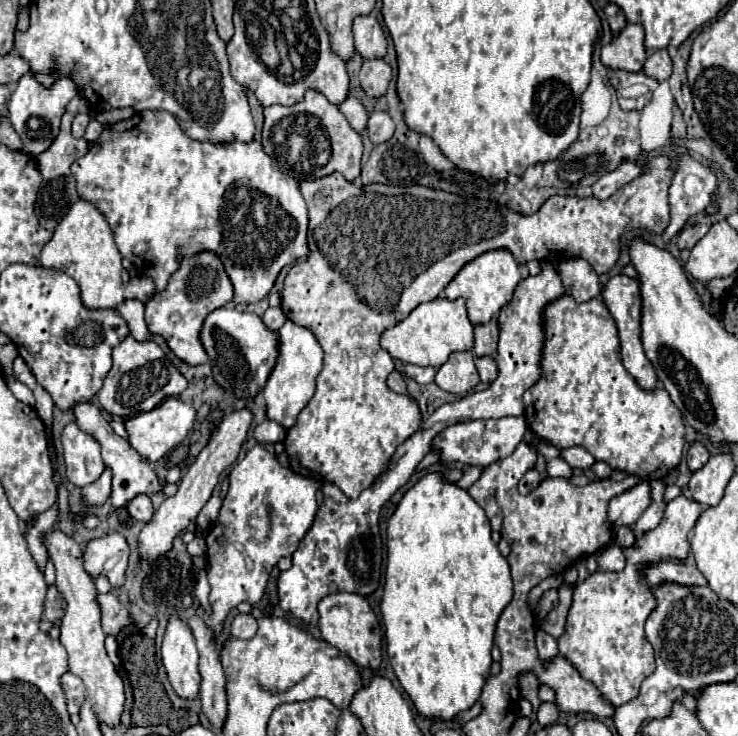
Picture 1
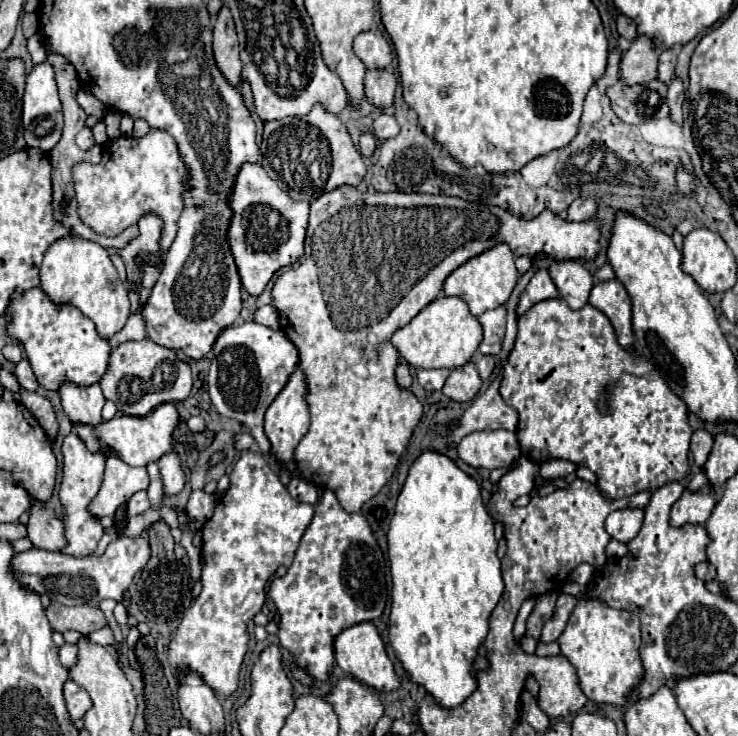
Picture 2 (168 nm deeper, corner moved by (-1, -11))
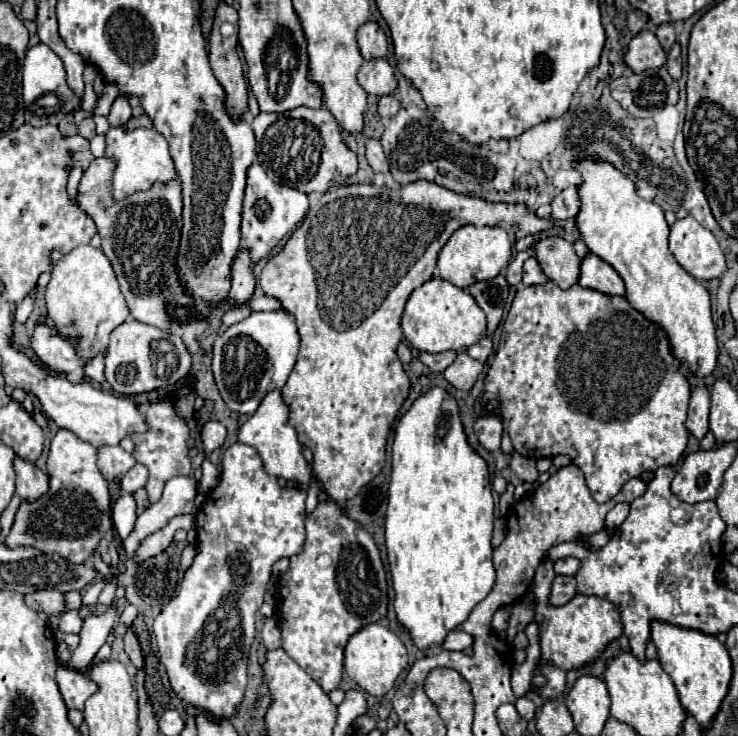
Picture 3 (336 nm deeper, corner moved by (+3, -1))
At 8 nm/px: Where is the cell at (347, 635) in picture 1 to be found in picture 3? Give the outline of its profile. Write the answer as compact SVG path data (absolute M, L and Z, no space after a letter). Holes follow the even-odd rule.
M372 623L362 631L354 633L344 651L344 671L350 675L358 687L374 697L386 695L396 683L402 669L408 665L408 651L404 643L382 623Z

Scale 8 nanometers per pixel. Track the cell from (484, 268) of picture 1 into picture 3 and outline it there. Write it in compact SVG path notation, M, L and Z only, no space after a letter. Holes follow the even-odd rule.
M464 225L456 229L456 233L442 247L438 255L438 271L442 279L454 283L456 287L466 289L476 279L486 281L500 275L508 267L510 257L512 257L512 243L508 239L506 229L502 229L500 225L494 225L494 227Z

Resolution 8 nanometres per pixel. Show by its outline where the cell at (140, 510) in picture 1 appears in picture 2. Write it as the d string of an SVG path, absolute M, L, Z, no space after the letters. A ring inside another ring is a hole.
M140 491L136 495L132 495L132 499L128 501L128 515L134 517L134 515L142 515L150 509L150 501L148 501L148 495L146 491Z

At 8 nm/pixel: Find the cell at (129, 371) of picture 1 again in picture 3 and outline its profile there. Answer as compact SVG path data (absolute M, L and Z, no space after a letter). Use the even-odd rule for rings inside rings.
M124 321L110 333L110 347L106 355L106 381L112 389L120 395L144 393L168 383L176 383L190 373L192 357L184 347L182 339L170 331L138 323L138 321Z

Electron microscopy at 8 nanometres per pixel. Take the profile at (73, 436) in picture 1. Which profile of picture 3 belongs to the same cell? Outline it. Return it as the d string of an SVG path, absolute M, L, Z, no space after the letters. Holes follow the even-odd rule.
M58 429L50 445L46 469L50 477L48 493L32 503L20 503L6 545L10 549L34 547L42 553L58 553L76 565L86 563L98 549L100 539L112 531L108 481L104 481L96 465L96 447L80 441L68 429Z

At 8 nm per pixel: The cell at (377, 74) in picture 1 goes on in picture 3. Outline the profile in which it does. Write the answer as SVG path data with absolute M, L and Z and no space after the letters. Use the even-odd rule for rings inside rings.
M386 59L366 61L358 71L358 83L366 93L378 95L378 97L390 95L398 87L394 69Z

